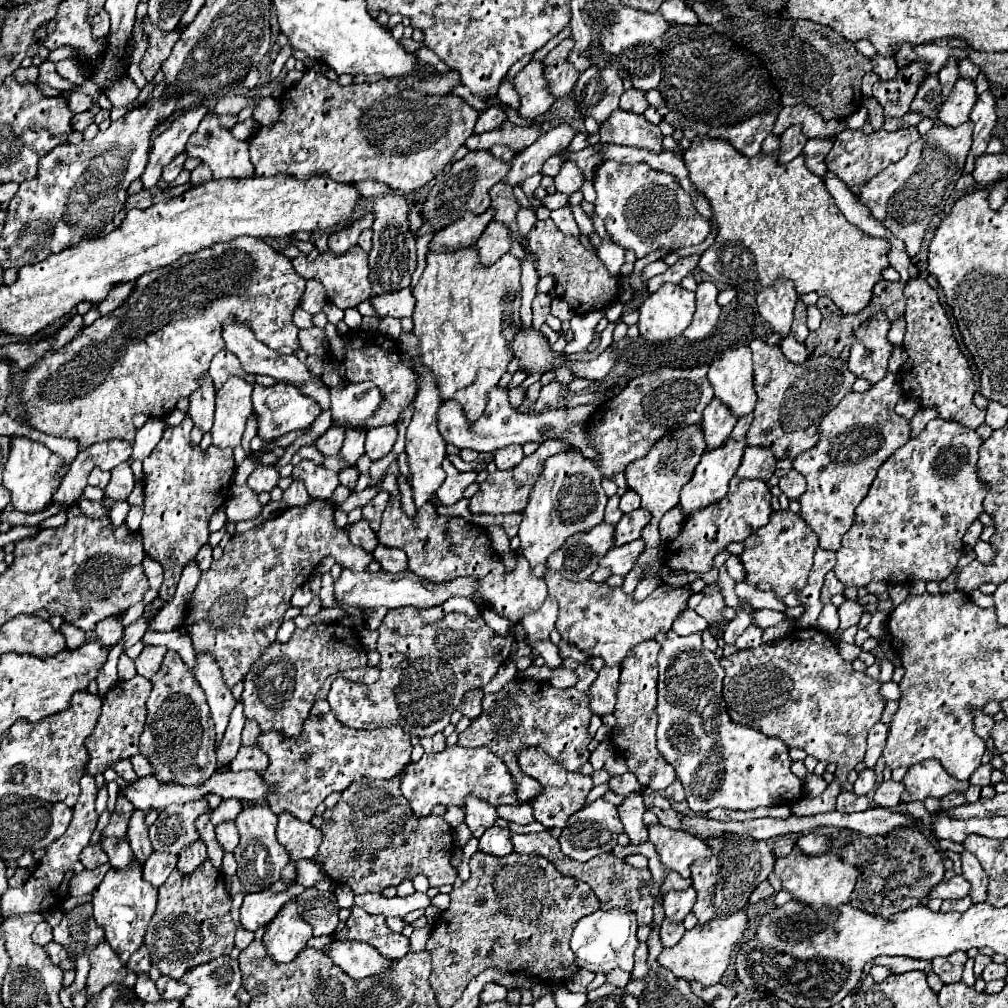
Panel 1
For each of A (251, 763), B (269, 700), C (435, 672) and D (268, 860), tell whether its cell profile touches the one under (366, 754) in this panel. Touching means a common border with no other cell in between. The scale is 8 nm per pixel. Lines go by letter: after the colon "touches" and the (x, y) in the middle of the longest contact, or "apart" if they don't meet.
A: touches (267, 757)
B: touches (313, 704)
C: touches (365, 685)
D: touches (271, 808)

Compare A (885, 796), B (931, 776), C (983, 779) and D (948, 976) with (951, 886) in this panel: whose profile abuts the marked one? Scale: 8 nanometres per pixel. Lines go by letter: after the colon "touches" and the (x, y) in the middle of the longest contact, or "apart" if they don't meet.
A: apart
B: apart
C: apart
D: apart

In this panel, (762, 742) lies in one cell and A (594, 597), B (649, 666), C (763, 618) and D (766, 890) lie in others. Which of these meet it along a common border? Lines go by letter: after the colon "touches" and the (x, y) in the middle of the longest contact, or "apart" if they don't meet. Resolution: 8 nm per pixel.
A: touches (662, 631)
B: touches (655, 712)
C: apart
D: apart

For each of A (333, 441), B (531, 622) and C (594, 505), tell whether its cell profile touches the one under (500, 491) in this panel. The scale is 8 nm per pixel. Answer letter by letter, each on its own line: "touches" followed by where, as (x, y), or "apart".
A: apart
B: apart
C: touches (541, 474)

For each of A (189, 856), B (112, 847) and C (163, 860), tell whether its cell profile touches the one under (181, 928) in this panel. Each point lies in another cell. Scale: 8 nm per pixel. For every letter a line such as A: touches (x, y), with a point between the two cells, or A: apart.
A: touches (191, 872)
B: apart
C: touches (167, 878)

